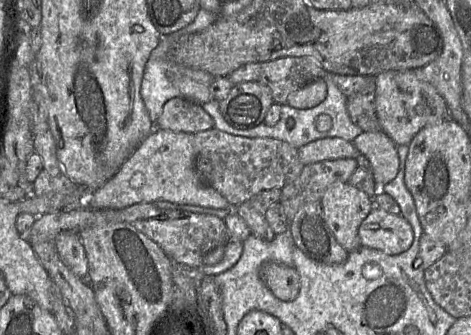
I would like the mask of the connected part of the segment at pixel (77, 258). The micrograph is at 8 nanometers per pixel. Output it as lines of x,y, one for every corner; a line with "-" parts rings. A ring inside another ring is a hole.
62,231
54,240
63,263
80,279
88,282
88,261
78,232

